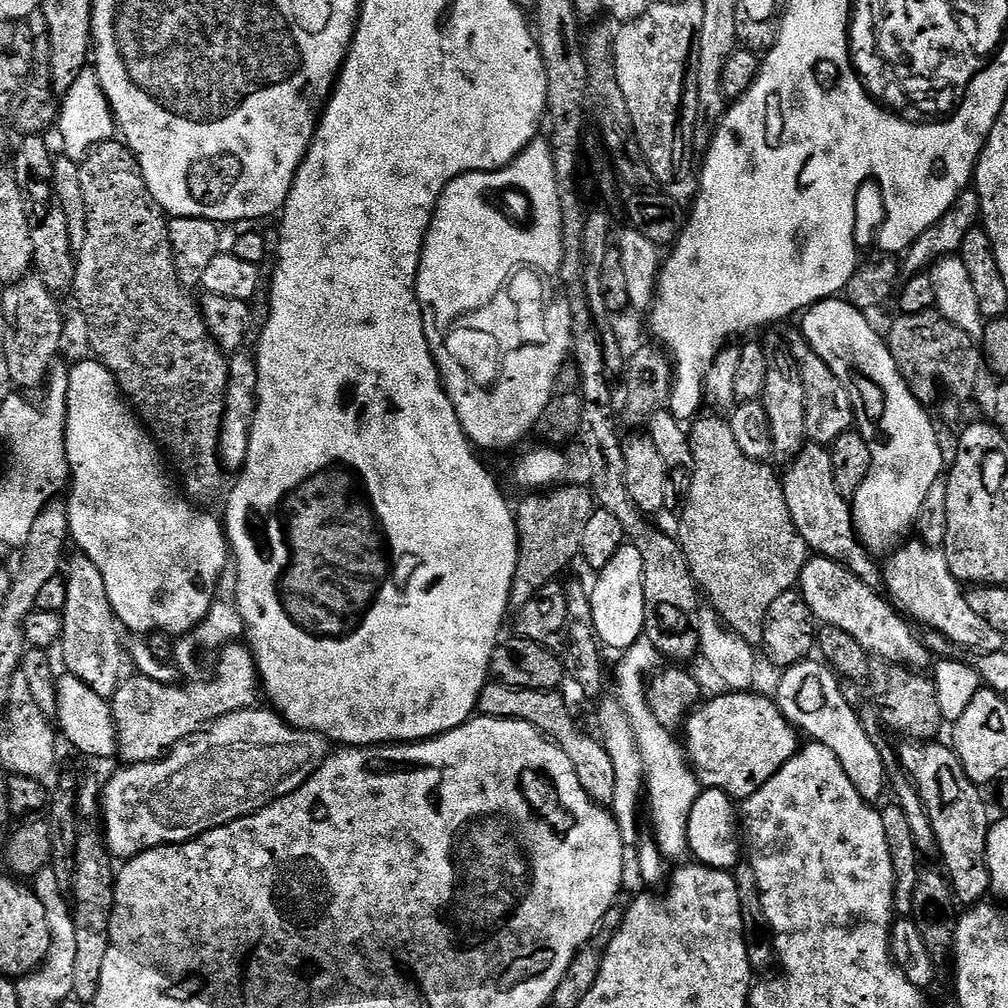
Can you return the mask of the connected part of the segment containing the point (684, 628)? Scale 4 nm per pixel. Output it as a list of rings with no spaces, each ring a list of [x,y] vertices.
[[[648,519],[644,528],[636,528],[636,538],[631,542],[642,554],[644,563],[644,631],[656,645],[663,657],[672,662],[684,662],[680,660],[697,659],[700,651],[700,635],[698,634],[698,621],[702,607],[702,596],[696,587],[696,581],[692,579],[692,571],[688,565],[688,559],[680,541],[675,535],[667,536],[662,529],[656,528],[656,524]]]

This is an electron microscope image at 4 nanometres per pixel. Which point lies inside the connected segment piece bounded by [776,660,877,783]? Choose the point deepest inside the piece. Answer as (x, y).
(809, 700)

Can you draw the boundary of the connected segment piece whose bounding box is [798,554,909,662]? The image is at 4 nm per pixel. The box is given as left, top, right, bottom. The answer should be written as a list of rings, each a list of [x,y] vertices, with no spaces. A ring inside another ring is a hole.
[[[813,555],[805,564],[802,574],[800,575],[800,583],[798,591],[804,600],[810,606],[812,615],[816,617],[821,625],[829,628],[837,628],[838,630],[847,630],[850,638],[854,638],[854,642],[858,642],[858,646],[862,646],[864,651],[869,654],[876,653],[876,644],[880,644],[880,640],[872,640],[872,636],[868,636],[868,628],[871,626],[872,632],[880,632],[880,628],[892,628],[892,640],[896,640],[896,662],[903,661],[906,656],[906,634],[908,632],[909,621],[895,607],[880,608],[880,592],[871,588],[866,582],[862,582],[862,578],[858,578],[851,570],[845,568],[843,564],[828,560],[824,556]]]

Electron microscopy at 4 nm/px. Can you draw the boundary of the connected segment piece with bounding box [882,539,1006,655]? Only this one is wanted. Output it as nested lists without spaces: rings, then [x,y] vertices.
[[[909,539],[887,559],[882,570],[882,582],[886,591],[896,598],[897,605],[913,620],[926,624],[927,629],[946,636],[955,647],[974,650],[984,655],[1003,651],[1005,635],[993,629],[984,618],[970,609],[965,591],[953,578],[949,563],[941,549],[927,548],[920,540]]]

